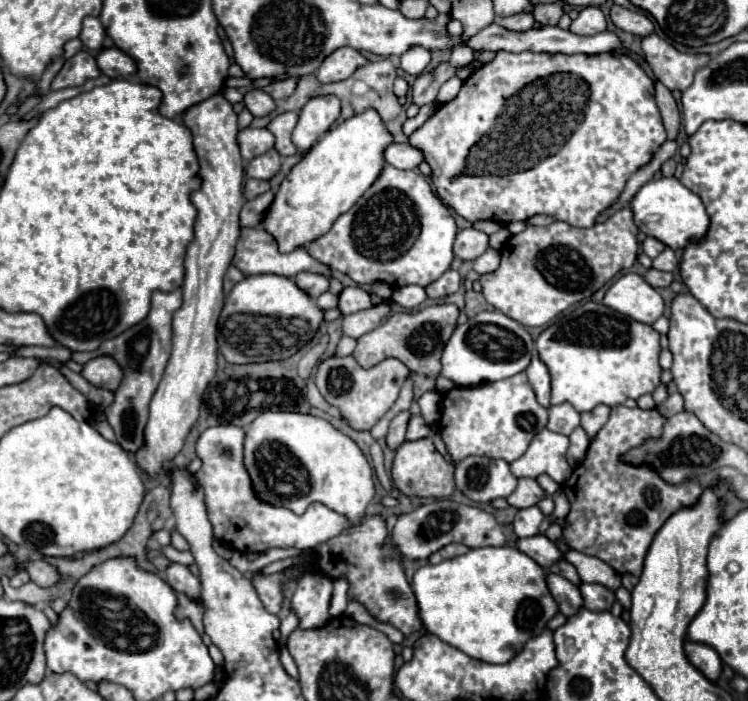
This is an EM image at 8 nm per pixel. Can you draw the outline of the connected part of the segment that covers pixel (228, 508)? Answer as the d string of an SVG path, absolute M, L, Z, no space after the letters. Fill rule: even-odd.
M234 425L208 427L196 443L196 453L202 459L202 467L194 477L196 483L202 483L206 489L208 519L218 541L224 541L224 545L240 553L264 553L272 547L316 549L352 525L346 515L338 515L322 503L312 503L304 515L294 515L284 507L260 503L252 491L252 483L242 461L242 445L244 429Z

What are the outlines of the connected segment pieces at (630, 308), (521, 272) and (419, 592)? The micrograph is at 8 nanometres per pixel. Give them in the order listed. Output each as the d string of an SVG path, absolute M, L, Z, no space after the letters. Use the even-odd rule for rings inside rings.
M636 273L622 275L604 295L606 307L636 319L640 323L652 325L664 313L664 301L656 289L652 289L644 277Z
M620 209L604 223L598 223L590 229L574 229L568 223L554 221L546 227L526 227L522 233L510 237L502 249L502 263L494 273L482 275L482 293L494 309L522 323L524 327L542 327L558 313L566 311L570 305L588 301L606 281L610 281L622 269L630 269L638 257L638 227L634 225L632 211Z
M504 545L504 547L478 547L478 549L470 549L466 555L460 555L460 557L454 557L454 559L444 559L442 563L436 563L436 565L428 563L414 573L412 589L414 589L414 595L416 595L416 603L418 603L418 615L420 615L422 625L426 627L426 631L432 633L432 635L438 635L444 643L458 647L462 653L466 653L474 659L482 659L486 663L508 663L522 649L522 645L528 639L536 637L546 627L546 623L558 613L558 605L556 605L556 601L552 599L552 595L546 587L546 571L536 561L532 561L526 553L522 553L516 547L508 547L508 545Z

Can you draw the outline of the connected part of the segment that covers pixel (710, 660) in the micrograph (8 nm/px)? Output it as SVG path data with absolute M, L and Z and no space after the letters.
M690 639L684 641L684 651L688 661L712 683L716 683L716 679L720 677L720 669L722 663L718 659L718 653L714 649L708 649L704 643L694 643Z

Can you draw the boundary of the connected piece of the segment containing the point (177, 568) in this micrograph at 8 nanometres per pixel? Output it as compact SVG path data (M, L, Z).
M172 563L166 573L164 573L168 585L176 591L176 593L184 593L188 599L198 599L200 597L200 581L198 577L194 577L186 565L180 563Z

